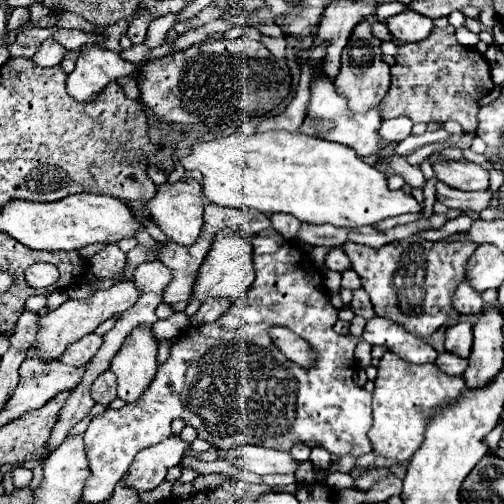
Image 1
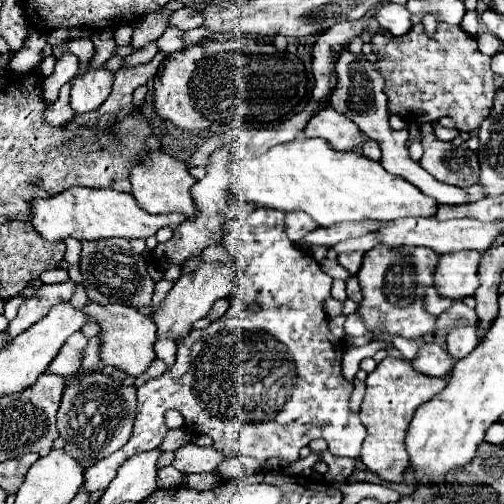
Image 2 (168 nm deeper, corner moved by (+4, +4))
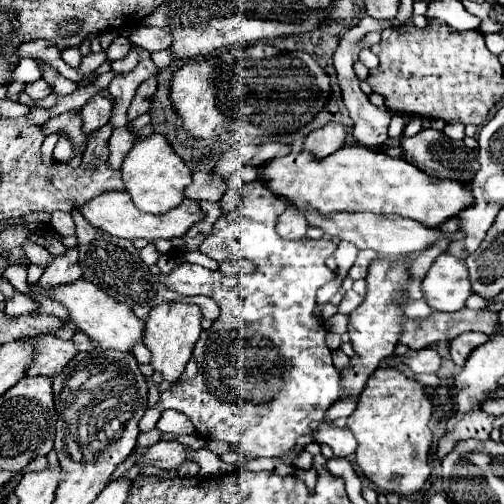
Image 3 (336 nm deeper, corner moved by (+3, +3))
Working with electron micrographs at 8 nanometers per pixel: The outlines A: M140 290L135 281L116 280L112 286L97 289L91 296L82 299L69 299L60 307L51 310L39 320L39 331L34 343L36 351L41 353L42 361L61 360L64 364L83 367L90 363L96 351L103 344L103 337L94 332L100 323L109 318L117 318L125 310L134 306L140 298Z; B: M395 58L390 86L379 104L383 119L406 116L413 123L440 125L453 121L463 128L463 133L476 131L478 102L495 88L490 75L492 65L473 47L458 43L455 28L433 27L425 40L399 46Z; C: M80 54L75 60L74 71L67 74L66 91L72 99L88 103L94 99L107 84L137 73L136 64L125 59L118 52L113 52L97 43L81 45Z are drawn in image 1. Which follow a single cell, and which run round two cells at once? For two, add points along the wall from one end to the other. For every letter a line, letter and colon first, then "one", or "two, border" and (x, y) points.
A: two, border (93, 332), (89, 331), (72, 341), (63, 350), (59, 359)
B: one
C: one

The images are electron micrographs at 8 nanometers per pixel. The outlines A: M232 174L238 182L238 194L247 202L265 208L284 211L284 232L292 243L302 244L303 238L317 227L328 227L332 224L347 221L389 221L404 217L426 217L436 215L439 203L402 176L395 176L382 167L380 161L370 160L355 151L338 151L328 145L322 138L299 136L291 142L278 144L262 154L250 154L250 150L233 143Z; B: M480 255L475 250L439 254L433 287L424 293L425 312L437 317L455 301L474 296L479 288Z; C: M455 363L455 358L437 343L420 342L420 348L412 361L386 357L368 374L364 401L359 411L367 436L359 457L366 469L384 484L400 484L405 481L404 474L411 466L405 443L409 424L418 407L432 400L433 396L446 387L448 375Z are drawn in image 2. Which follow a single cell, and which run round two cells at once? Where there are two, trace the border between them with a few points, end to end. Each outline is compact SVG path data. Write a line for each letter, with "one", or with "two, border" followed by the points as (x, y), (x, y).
A: two, border (285, 213), (294, 210), (303, 211), (317, 226)
B: two, border (432, 288), (442, 297), (447, 297), (454, 301)
C: two, border (411, 361), (411, 365), (416, 370), (426, 375), (447, 377)

